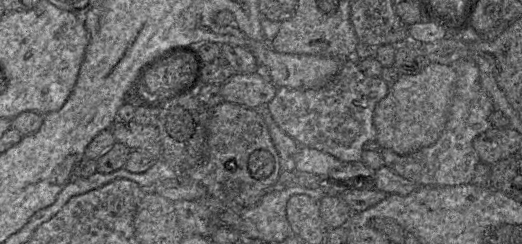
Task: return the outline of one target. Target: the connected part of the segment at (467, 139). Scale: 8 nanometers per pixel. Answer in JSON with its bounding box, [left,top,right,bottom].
[381,58,495,186]

